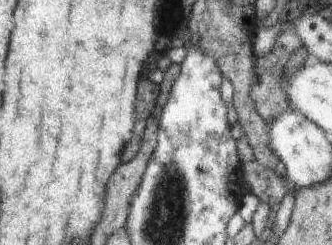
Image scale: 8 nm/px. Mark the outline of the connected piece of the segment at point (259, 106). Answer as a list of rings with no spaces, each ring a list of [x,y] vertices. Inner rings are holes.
[[[286,22],[271,51],[264,57],[255,56],[253,75],[258,77],[258,81],[250,87],[250,99],[252,99],[254,109],[257,110],[260,117],[266,122],[272,121],[274,117],[278,117],[280,111],[284,113],[286,109],[289,109],[288,95],[286,95],[286,90],[282,83],[282,75],[284,67],[292,53],[298,51],[302,46],[302,41],[300,40],[300,37],[298,37],[298,33],[294,31],[292,23]]]

